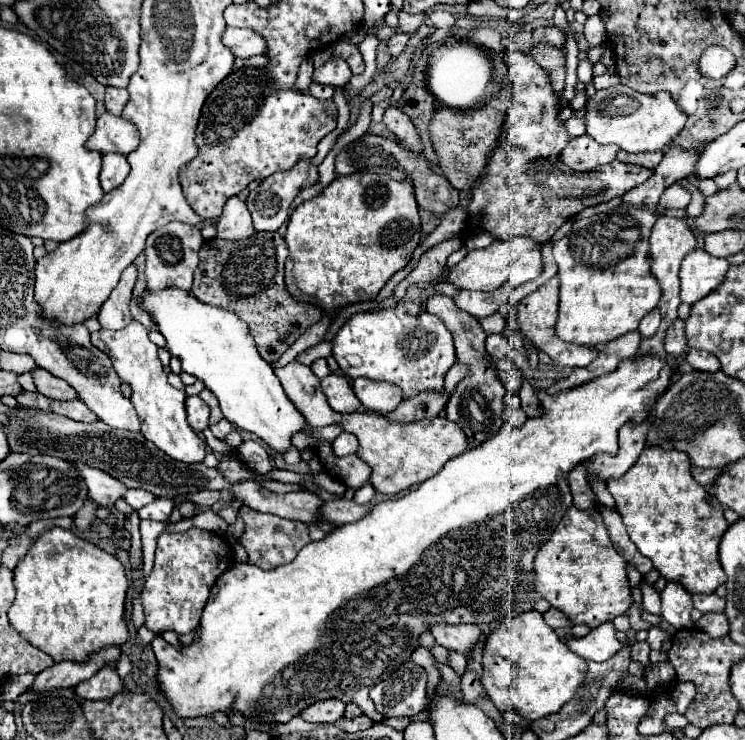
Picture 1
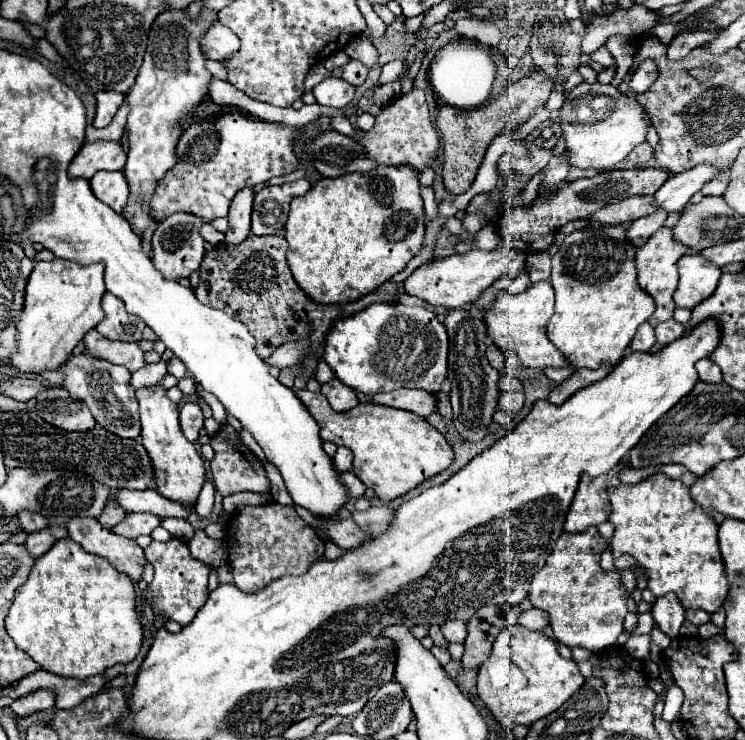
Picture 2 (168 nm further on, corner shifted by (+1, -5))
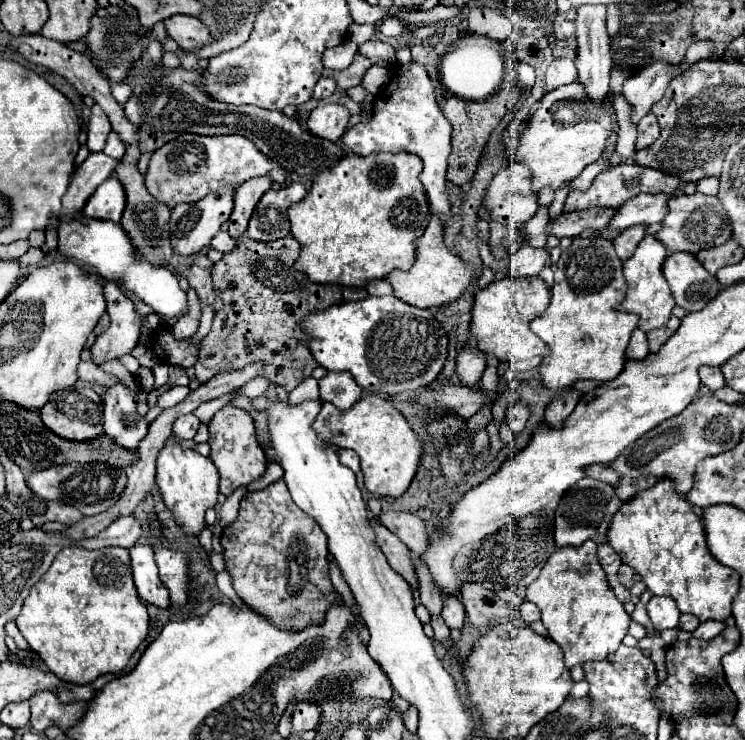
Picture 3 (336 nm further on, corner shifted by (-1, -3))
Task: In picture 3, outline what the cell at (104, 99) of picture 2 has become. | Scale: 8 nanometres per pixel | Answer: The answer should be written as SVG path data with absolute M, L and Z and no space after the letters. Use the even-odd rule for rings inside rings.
M94 104L92 116L90 116L90 128L88 128L88 142L86 142L90 152L102 152L110 132L112 128L110 128L108 116L104 116L104 110L98 104Z

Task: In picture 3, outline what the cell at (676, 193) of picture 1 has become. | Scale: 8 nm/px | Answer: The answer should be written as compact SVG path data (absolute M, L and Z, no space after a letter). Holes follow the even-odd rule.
M632 226L632 228L624 230L624 232L620 232L620 234L612 240L612 244L614 244L614 248L616 248L616 254L620 256L622 262L626 262L626 260L634 254L638 242L644 238L644 232L646 232L646 226Z

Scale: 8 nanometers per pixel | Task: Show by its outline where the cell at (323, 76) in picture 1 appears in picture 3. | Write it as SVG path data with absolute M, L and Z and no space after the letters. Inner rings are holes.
M326 104L322 108L314 108L306 120L306 128L312 134L324 136L326 140L340 140L348 128L350 112L340 104Z

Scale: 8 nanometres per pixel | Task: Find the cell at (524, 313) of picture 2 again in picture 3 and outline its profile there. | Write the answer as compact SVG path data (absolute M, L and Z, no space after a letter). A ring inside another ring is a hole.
M504 276L474 294L470 332L484 354L492 354L502 362L518 362L534 356L544 358L548 354L548 348L530 330L530 322L540 316L548 304L550 288L544 284L542 278L526 276L520 280L512 280L512 276Z

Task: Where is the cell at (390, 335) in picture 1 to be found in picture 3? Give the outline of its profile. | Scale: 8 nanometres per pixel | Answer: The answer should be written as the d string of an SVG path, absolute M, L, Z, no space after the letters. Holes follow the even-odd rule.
M366 296L358 302L342 302L338 306L326 308L324 312L304 316L304 320L300 320L300 328L304 328L304 332L310 336L310 352L322 368L350 372L364 390L382 396L394 396L404 390L428 386L438 378L446 360L448 336L440 322L428 310L414 308L396 296Z

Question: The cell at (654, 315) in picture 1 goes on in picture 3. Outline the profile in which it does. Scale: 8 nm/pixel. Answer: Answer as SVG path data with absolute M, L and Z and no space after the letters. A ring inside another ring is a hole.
M636 328L632 332L630 344L626 348L626 358L630 358L630 360L642 360L646 356L648 356L648 340L646 340L646 334Z

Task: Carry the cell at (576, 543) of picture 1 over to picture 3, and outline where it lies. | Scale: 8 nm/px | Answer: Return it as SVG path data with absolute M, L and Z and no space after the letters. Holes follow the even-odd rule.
M590 540L580 548L558 548L540 570L540 576L526 588L526 600L540 608L548 638L562 648L568 670L588 660L604 660L610 652L616 652L628 634L630 616L610 590L596 558L596 544Z

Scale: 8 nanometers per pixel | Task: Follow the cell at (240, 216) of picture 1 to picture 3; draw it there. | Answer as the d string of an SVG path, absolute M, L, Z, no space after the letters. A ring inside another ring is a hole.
M260 176L260 178L252 178L252 180L238 186L236 196L234 196L234 212L228 220L230 222L228 232L232 234L232 238L242 238L254 206L270 190L272 184L274 184L274 180L270 176L264 176L264 178Z

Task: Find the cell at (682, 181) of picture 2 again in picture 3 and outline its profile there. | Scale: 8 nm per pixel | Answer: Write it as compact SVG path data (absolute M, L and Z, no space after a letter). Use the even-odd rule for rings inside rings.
M640 194L632 200L626 200L620 208L616 208L616 216L612 216L608 230L622 232L636 224L656 224L666 216L668 194Z

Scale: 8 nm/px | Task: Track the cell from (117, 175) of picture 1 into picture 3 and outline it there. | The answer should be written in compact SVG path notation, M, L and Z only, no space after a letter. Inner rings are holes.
M112 176L92 194L84 206L84 216L88 216L88 220L120 220L124 204L124 188L118 178Z

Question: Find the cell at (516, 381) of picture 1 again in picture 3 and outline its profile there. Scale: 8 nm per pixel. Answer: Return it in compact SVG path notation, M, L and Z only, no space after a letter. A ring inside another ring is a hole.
M518 402L516 406L510 408L506 422L508 422L510 430L512 430L512 436L518 436L524 430L528 416L530 416L530 410L528 410L528 406L524 402Z

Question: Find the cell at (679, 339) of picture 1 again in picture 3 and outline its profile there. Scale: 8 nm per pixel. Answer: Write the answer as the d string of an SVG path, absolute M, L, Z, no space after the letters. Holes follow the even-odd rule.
M670 316L670 320L668 320L668 324L664 326L664 328L658 328L658 330L652 330L652 332L648 332L646 336L648 336L648 344L650 344L650 352L658 352L658 348L678 330L678 326L680 326L680 320L676 318L676 316Z

